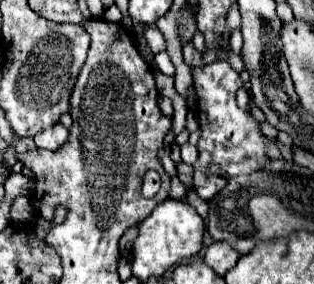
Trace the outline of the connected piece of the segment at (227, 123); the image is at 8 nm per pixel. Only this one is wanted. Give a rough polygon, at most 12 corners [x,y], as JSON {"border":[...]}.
{"border":[[194,68],[200,158],[194,190],[210,200],[226,174],[264,166],[258,120],[238,108],[240,76]]}

